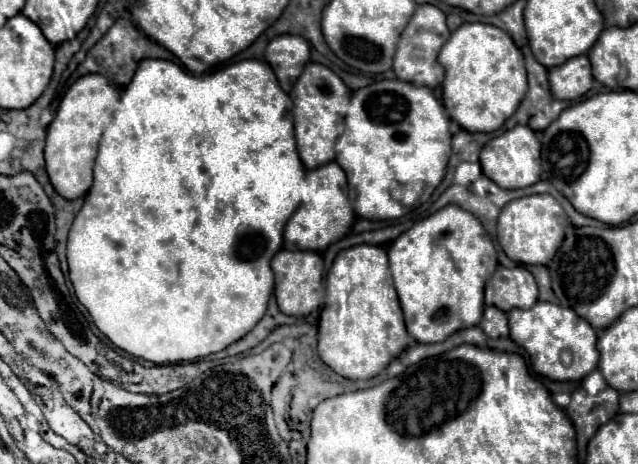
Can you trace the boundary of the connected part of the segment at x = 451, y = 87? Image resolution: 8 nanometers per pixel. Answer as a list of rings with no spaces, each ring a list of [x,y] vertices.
[[[482,22],[462,24],[450,36],[450,40],[442,46],[438,62],[446,68],[444,94],[442,94],[442,102],[446,106],[446,112],[454,122],[458,122],[464,130],[470,130],[470,132],[498,130],[504,124],[504,120],[514,114],[514,110],[518,108],[520,100],[524,98],[524,94],[528,90],[522,52],[516,48],[512,38],[504,30],[500,30],[492,24],[482,24]]]

